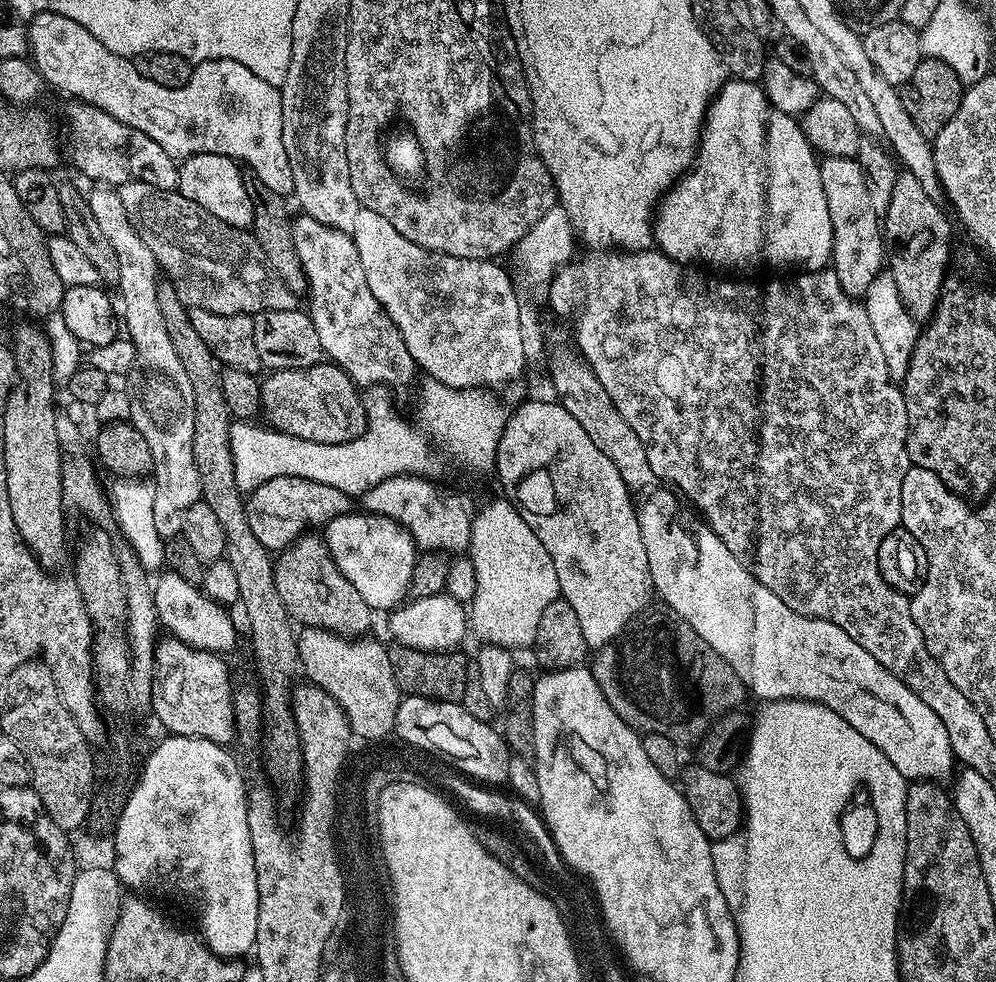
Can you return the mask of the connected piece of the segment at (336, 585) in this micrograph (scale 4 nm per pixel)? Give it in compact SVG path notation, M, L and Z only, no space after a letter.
M323 535L299 536L274 560L274 586L278 586L278 598L282 598L285 610L297 625L306 628L325 628L339 636L364 638L372 628L374 610L354 590L350 578L338 570L333 562Z

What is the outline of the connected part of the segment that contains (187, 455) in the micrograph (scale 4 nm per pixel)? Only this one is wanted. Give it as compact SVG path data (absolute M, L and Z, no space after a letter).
M96 186L93 192L87 193L90 214L98 221L98 227L106 233L106 239L110 241L110 247L118 258L118 291L120 300L124 303L124 316L122 312L122 324L128 332L127 339L131 340L136 351L136 363L133 364L130 375L126 380L126 391L130 398L131 423L146 438L150 445L152 455L152 472L154 487L152 489L152 530L161 541L167 542L174 536L182 533L182 516L190 506L201 503L200 475L198 466L194 466L194 386L190 382L190 374L186 374L186 366L182 366L182 358L178 358L178 350L174 350L170 342L170 334L166 334L166 322L162 322L162 313L158 310L158 290L156 281L161 275L159 264L154 258L154 250L142 242L138 230L130 224L130 217L122 206L122 198L119 191L108 186Z

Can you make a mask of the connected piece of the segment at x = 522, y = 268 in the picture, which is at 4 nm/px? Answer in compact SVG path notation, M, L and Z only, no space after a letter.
M557 204L551 207L542 216L541 221L532 227L513 248L512 258L514 258L514 264L518 272L518 276L515 275L514 282L517 286L517 293L521 298L519 326L521 327L523 356L527 363L532 364L532 362L538 361L542 354L544 356L546 352L538 306L528 300L542 300L547 295L553 277L573 259L574 246L576 247L576 235L572 231L572 220L566 214L564 208Z

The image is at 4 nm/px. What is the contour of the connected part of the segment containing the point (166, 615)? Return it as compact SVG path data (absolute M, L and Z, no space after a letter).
M164 570L154 580L152 601L156 607L156 618L161 629L164 628L169 637L186 642L186 646L197 648L203 652L228 654L236 644L236 628L228 617L229 609L217 604L204 593L204 589L186 582L178 574Z

